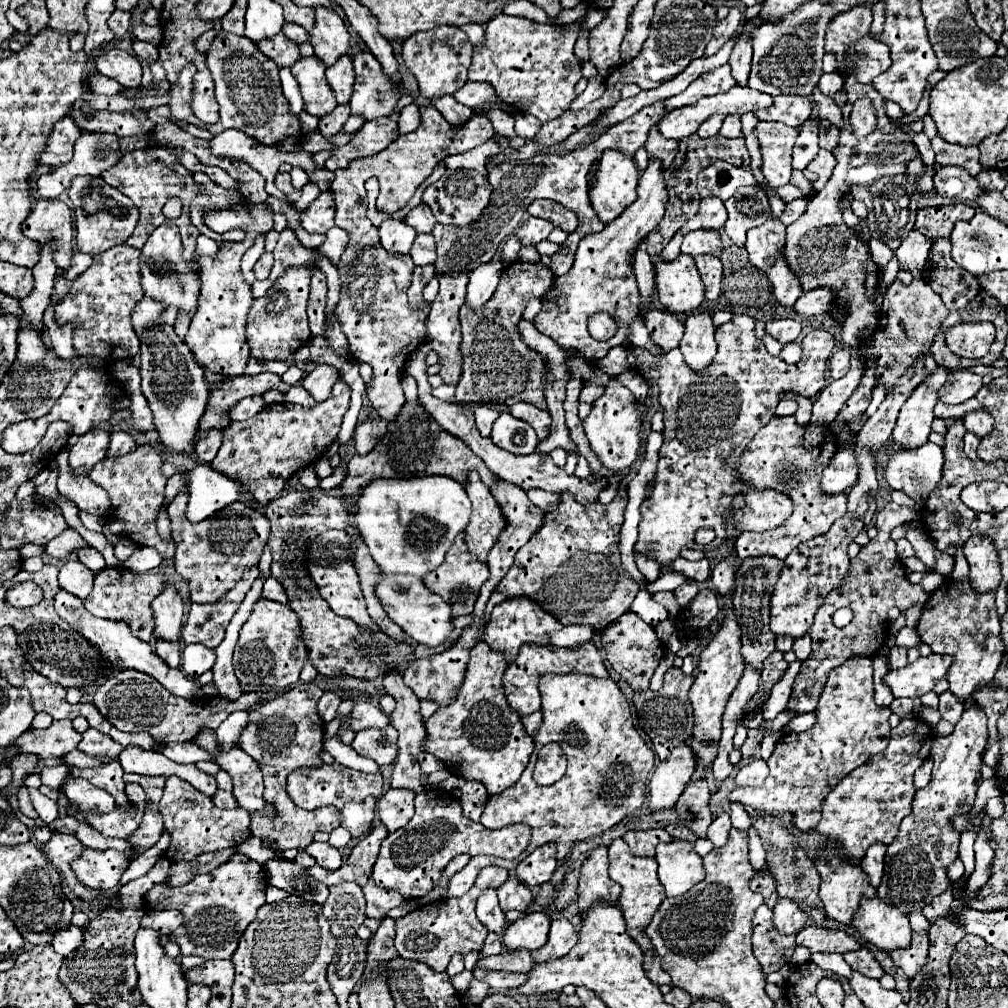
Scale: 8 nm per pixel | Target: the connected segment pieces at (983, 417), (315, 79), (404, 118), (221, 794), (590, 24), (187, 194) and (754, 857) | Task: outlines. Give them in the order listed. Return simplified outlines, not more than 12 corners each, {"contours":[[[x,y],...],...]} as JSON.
{"contours":[[[985,409],[963,417],[967,431],[979,439],[993,429],[993,417]],[[319,57],[291,65],[307,113],[323,117],[337,107]],[[405,107],[399,115],[399,133],[411,133],[419,125],[419,107]],[[221,791],[213,795],[219,809],[235,809],[233,793]],[[589,9],[581,29],[593,29],[607,17],[605,9]],[[171,149],[125,153],[101,175],[141,211],[127,245],[141,249],[169,219],[169,197],[195,197]],[[749,829],[749,861],[765,871],[765,849],[755,829]]]}

